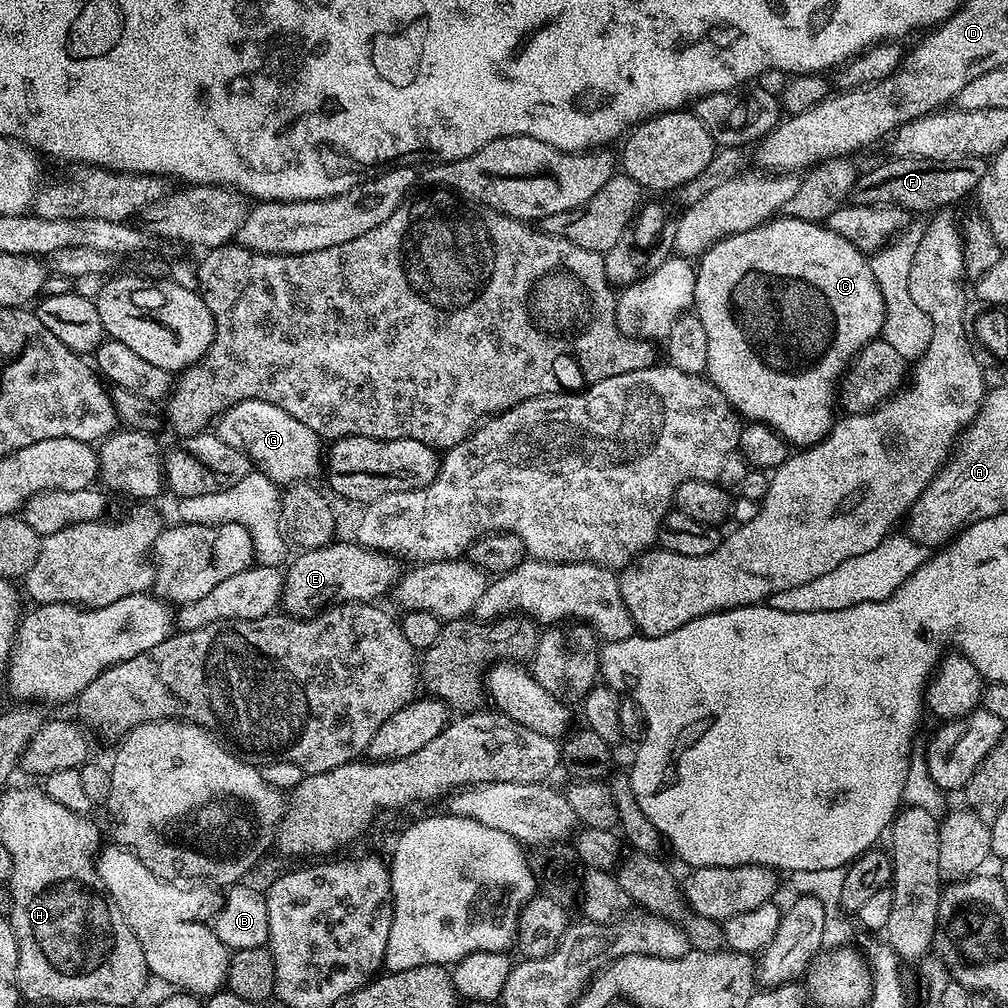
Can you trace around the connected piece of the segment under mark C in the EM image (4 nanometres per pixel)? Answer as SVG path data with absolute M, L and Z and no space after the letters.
M784 214L769 220L766 224L760 224L754 230L746 230L742 234L734 234L727 236L725 240L719 240L709 252L699 257L695 273L694 313L701 320L702 329L706 332L706 379L722 393L733 412L739 414L745 421L765 424L792 446L817 444L832 428L834 417L837 415L835 412L838 412L838 385L848 365L851 364L852 357L864 345L877 339L884 330L882 290L878 290L878 282L874 282L869 257L854 246L850 246L846 238L834 234L834 230L830 230L823 223L802 222Z

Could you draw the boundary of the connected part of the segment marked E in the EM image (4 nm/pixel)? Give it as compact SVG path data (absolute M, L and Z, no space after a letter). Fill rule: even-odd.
M333 542L321 548L301 551L293 555L283 573L284 588L280 591L283 611L298 620L308 620L323 612L325 608L340 602L376 602L384 591L391 589L401 575L402 568L397 559L363 548L361 544ZM397 564L397 565L396 565Z

